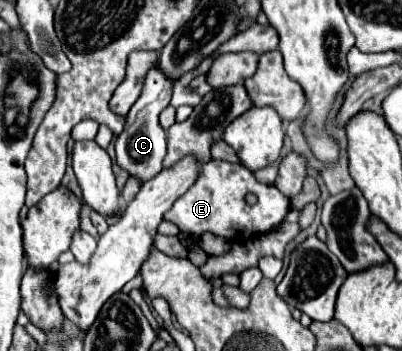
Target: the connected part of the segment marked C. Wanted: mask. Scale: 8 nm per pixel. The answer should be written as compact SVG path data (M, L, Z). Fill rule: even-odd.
M158 68L150 70L140 98L126 116L126 130L116 138L116 164L140 182L148 182L162 170L162 160L166 156L166 132L158 124L158 116L170 104L170 96L172 80L168 80Z

